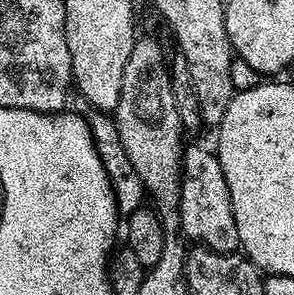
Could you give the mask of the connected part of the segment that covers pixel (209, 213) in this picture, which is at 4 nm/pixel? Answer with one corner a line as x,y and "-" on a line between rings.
188,145
183,155
183,174
180,182
181,231
189,242
213,249
215,253
234,253
240,249
238,223
234,223
234,211
230,203
230,187
226,187
226,175
222,175
222,163
211,148

